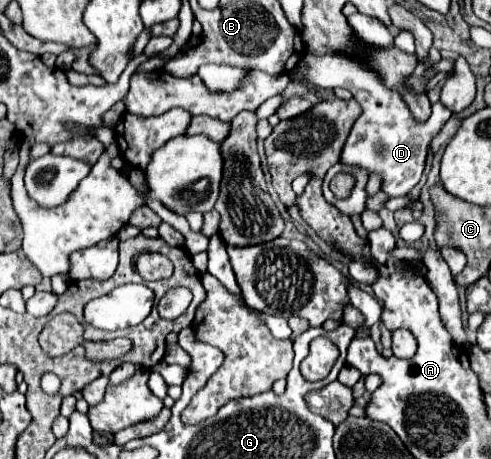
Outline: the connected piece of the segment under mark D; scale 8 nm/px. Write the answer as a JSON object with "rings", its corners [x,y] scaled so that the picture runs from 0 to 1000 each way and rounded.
{"rings":[[[678,113],[662,122],[621,118],[605,139],[605,157],[593,157],[589,166],[597,179],[609,179],[617,187],[707,192],[719,205],[719,214],[735,227],[739,248],[719,270],[719,283],[695,336],[695,353],[715,362],[735,362],[752,375],[772,375],[780,383],[776,414],[784,414],[796,431],[829,427],[841,414],[841,405],[857,392],[874,309],[919,253],[919,240],[910,240],[910,231],[886,222],[874,261],[845,266],[841,248],[833,244],[829,227],[821,222],[809,196],[788,192],[780,170],[772,170],[764,153],[756,153],[756,144],[747,144],[739,131],[715,131],[715,122],[703,122],[695,113]]]}

